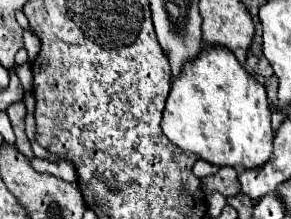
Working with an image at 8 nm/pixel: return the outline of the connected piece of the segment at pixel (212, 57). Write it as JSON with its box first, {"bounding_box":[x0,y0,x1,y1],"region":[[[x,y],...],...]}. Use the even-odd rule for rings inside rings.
{"bounding_box":[162,46,274,168],"region":[[[204,46],[200,54],[186,62],[176,78],[172,78],[170,94],[166,98],[166,108],[162,114],[162,132],[164,136],[176,144],[180,150],[194,152],[202,160],[216,166],[234,166],[242,168],[258,168],[272,154],[272,138],[274,132],[270,128],[270,108],[266,100],[264,86],[248,74],[236,56],[224,46]]]}

